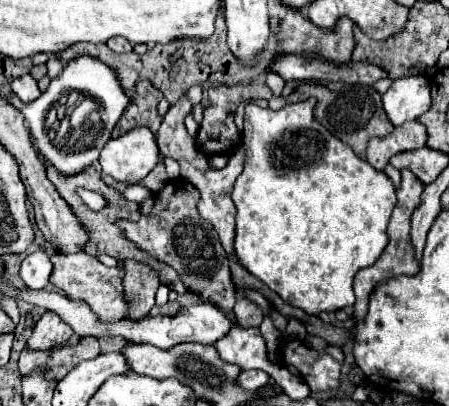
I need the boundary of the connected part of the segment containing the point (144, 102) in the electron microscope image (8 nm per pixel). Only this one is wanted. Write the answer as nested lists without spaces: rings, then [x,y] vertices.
[[[139,80],[135,84],[135,94],[129,106],[125,108],[117,126],[113,128],[113,136],[125,134],[135,126],[149,126],[153,132],[157,132],[161,124],[161,116],[157,114],[157,104],[161,98],[163,94],[149,80]]]

